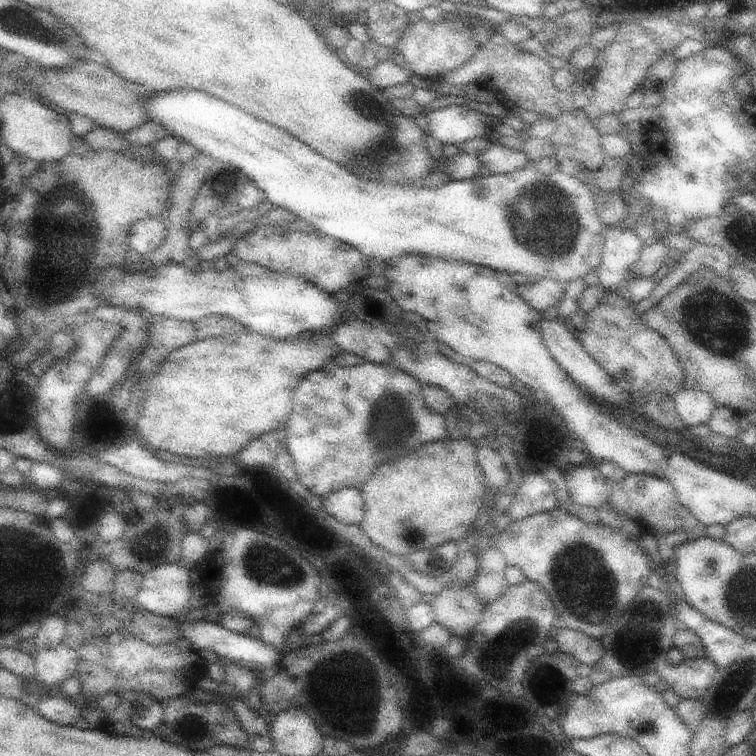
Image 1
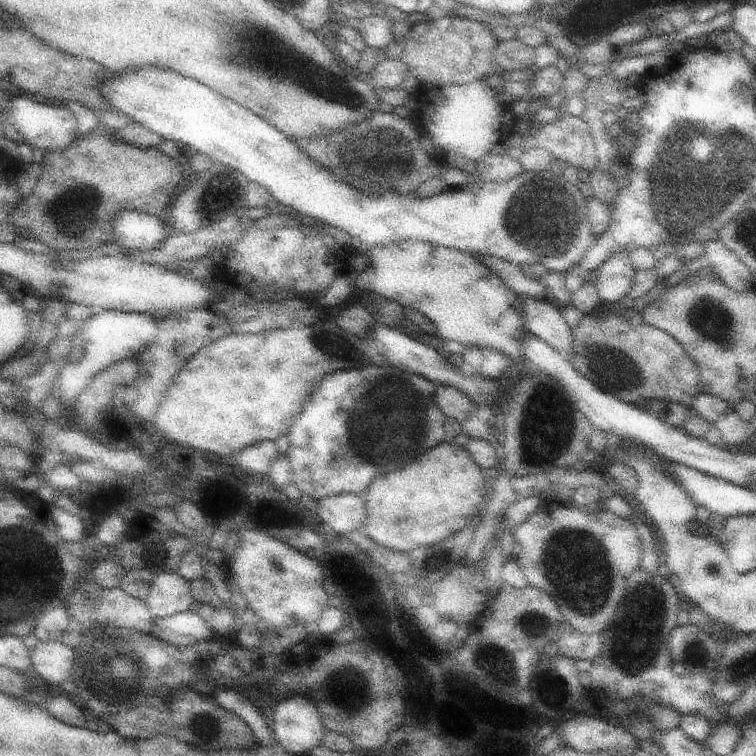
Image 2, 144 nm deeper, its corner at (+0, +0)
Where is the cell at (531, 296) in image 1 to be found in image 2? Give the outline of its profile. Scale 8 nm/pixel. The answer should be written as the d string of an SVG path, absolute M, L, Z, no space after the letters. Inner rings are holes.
M479 258L479 262L483 262L489 270L493 270L503 284L507 284L517 296L525 296L525 298L537 298L537 300L545 300L545 286L531 276L525 276L521 272L521 266L503 258Z

